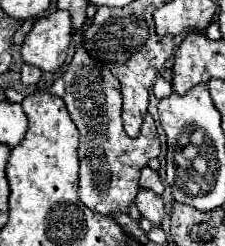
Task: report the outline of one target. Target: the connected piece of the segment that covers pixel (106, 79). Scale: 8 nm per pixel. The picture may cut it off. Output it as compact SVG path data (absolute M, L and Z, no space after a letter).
M91 19L83 23L75 37L79 43L75 47L75 55L67 65L65 73L49 87L53 95L59 95L71 115L71 121L77 125L81 135L79 139L79 201L85 203L91 211L101 215L111 213L127 213L129 205L135 203L135 195L139 191L139 171L159 155L159 137L155 129L155 121L151 115L145 117L139 139L131 139L123 131L121 109L121 85L119 79L97 63L89 51L83 47L83 33L91 27Z

